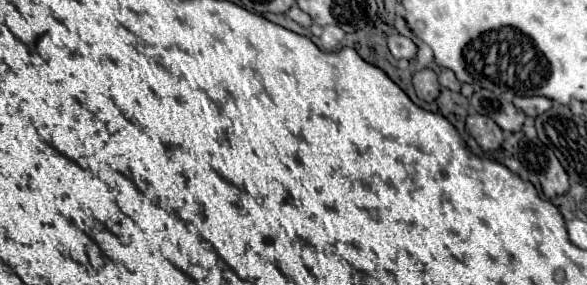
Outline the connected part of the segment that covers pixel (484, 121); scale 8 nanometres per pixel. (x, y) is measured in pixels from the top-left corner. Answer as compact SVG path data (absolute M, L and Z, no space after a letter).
M471 114L467 116L465 126L483 150L497 150L503 144L503 130L499 130L499 126L487 116Z

